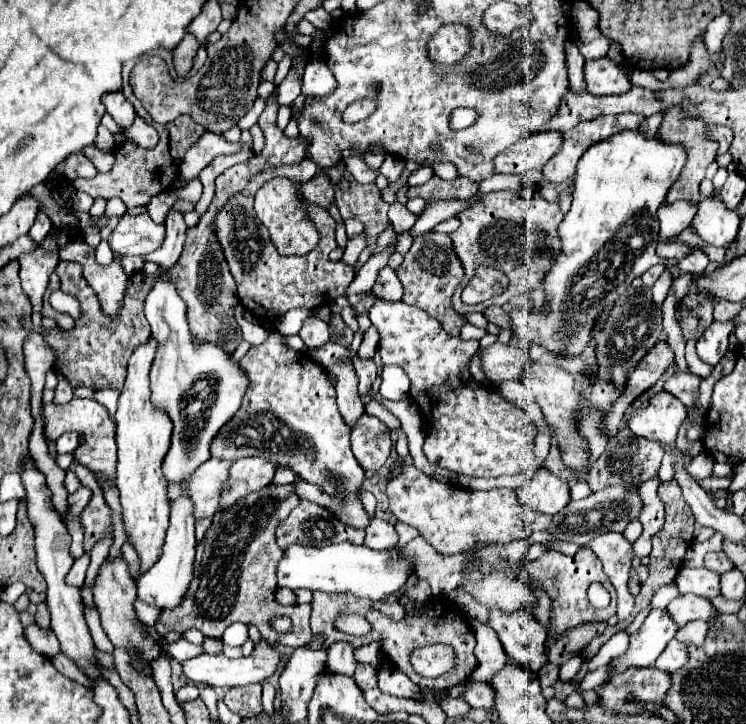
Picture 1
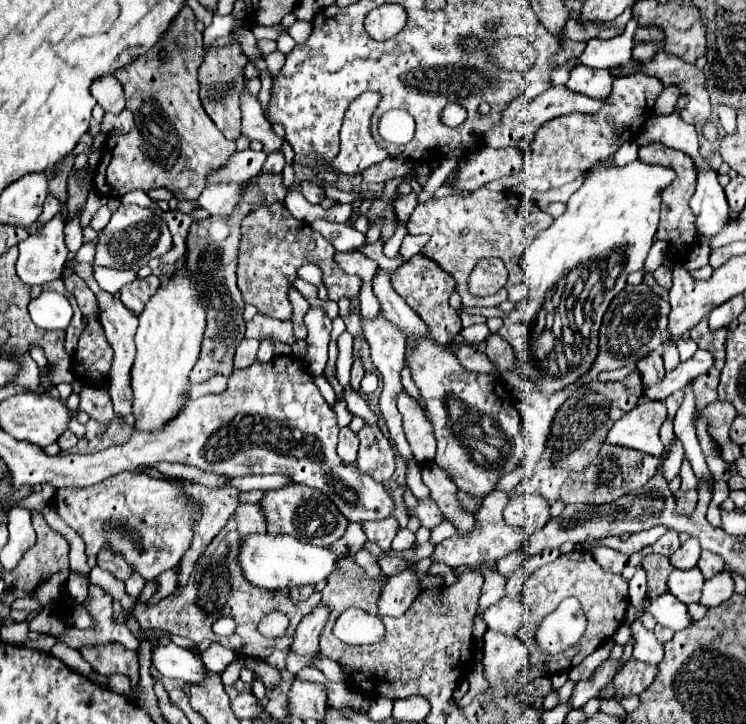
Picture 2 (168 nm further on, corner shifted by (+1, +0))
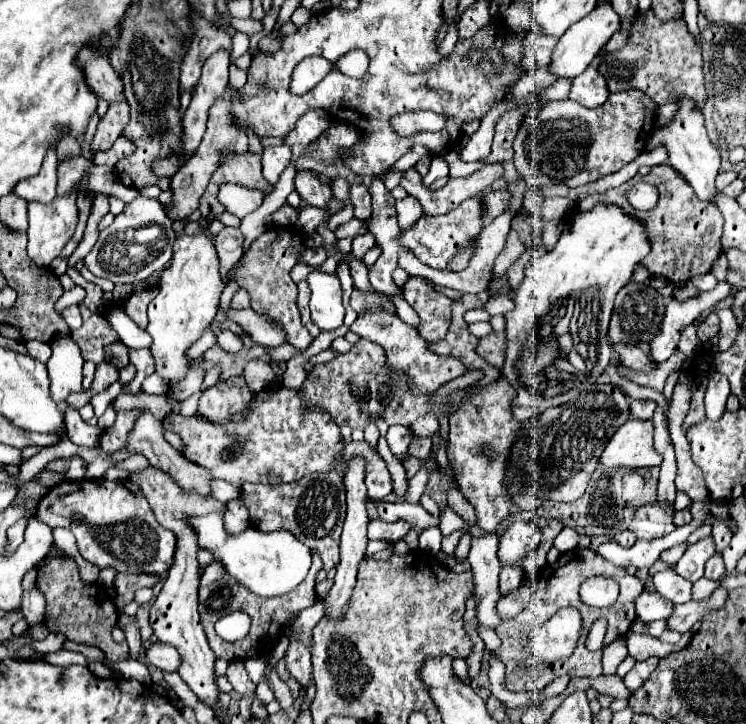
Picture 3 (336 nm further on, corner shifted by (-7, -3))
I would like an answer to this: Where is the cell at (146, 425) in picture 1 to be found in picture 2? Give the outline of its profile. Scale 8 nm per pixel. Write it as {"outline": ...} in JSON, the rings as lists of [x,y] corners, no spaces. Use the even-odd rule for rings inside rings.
{"outline":[[[184,264],[170,278],[170,282],[164,282],[158,288],[158,292],[146,302],[138,320],[140,320],[140,324],[138,324],[138,330],[134,336],[136,360],[134,360],[132,374],[130,374],[130,386],[132,386],[132,396],[134,396],[132,416],[136,418],[136,424],[132,430],[134,432],[152,432],[152,430],[160,430],[160,426],[164,426],[164,422],[168,422],[168,418],[174,418],[176,410],[180,410],[180,406],[184,406],[184,402],[188,402],[188,388],[190,388],[188,376],[198,360],[200,342],[202,342],[202,334],[204,334],[204,326],[206,326],[204,310],[198,306],[198,292],[194,288],[192,278],[184,270]]]}

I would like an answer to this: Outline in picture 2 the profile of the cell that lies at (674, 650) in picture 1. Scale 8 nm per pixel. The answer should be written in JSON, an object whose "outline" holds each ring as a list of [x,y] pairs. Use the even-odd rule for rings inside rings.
{"outline":[[[645,609],[639,610],[637,612],[637,618],[632,622],[630,630],[636,638],[636,644],[634,644],[634,652],[632,656],[636,660],[642,660],[642,662],[648,662],[648,664],[660,664],[662,658],[664,658],[664,648],[662,644],[654,638],[654,632],[646,630],[642,626],[641,618],[644,615]]]}

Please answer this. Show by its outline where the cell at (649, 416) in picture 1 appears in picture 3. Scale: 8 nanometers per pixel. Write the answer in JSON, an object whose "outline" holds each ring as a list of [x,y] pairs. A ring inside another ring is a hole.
{"outline":[[[626,421],[608,441],[606,449],[602,451],[600,465],[606,469],[614,467],[660,467],[662,455],[654,449],[654,427],[652,421]]]}

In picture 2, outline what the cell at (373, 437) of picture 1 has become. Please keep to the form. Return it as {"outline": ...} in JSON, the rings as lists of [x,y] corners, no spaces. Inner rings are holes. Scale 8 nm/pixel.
{"outline":[[[364,424],[358,432],[358,466],[364,474],[372,476],[376,482],[386,482],[394,472],[394,450],[392,442],[380,432],[378,426]]]}

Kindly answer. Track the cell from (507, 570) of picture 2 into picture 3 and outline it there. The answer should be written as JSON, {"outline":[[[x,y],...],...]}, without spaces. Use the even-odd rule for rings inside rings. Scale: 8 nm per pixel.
{"outline":[[[502,567],[500,571],[500,591],[517,589],[522,581],[523,571],[514,567]]]}

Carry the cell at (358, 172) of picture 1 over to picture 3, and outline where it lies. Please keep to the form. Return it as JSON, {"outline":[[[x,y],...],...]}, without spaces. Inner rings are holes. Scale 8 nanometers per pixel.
{"outline":[[[486,165],[470,177],[450,179],[442,189],[432,191],[422,183],[422,177],[414,169],[408,169],[400,185],[406,193],[418,193],[424,215],[444,215],[456,209],[462,201],[484,193],[498,177],[502,177],[502,165]]]}

